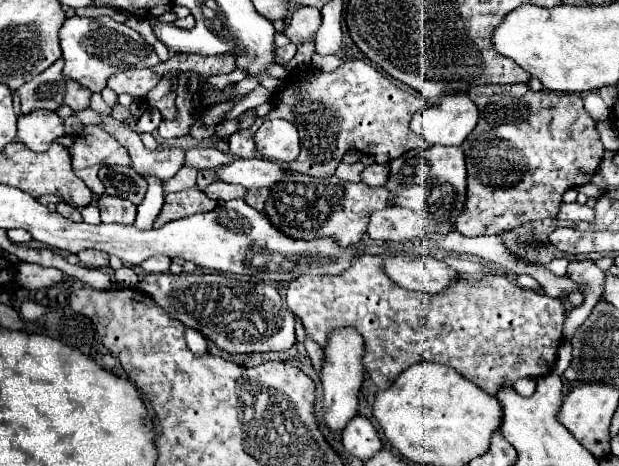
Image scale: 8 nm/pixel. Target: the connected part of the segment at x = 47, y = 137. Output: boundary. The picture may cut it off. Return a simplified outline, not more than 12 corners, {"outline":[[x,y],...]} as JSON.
{"outline":[[36,109],[18,117],[16,139],[46,151],[64,135],[54,111]]}

